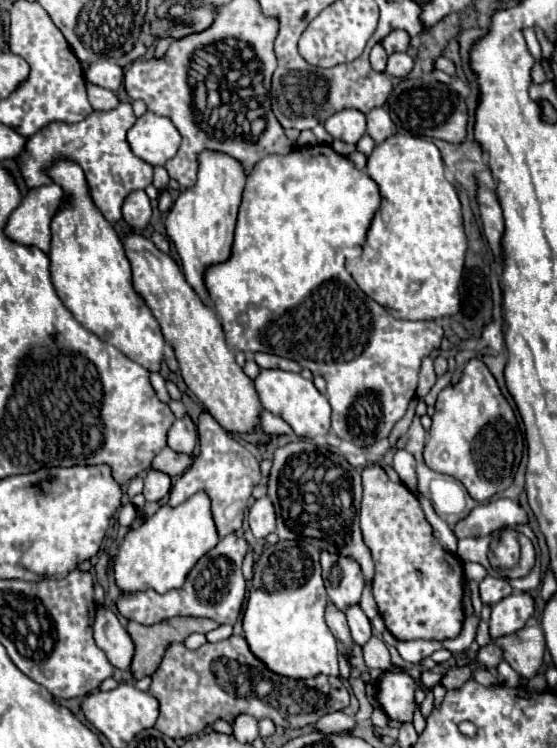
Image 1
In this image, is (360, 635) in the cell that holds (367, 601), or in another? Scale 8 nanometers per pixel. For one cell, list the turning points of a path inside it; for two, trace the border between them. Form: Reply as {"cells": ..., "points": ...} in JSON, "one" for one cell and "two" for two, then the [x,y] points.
{"cells":"two","points":[[359,604],[362,608],[362,611],[364,611],[364,613],[371,620]]}

